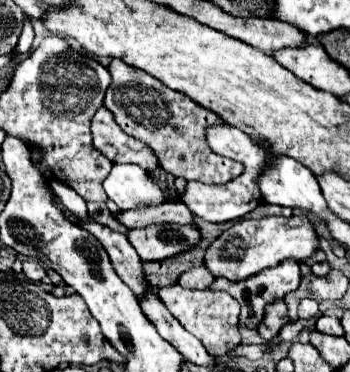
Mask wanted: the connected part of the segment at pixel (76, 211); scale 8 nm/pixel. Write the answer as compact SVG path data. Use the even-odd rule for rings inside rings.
M52 177L50 183L52 183L52 191L56 193L56 197L62 201L62 205L64 205L78 221L90 219L88 205L86 205L84 197L80 197L74 189L70 189L68 185L64 185L62 181L56 181L56 177Z

